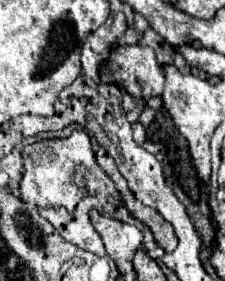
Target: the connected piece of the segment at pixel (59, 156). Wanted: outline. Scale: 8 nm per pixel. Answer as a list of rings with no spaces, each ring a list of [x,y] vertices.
[[[73,130],[71,136],[61,140],[39,140],[31,146],[25,146],[21,154],[25,164],[25,174],[19,188],[23,202],[35,204],[39,208],[65,206],[69,212],[73,212],[79,200],[83,200],[85,196],[97,196],[107,214],[113,214],[121,204],[121,196],[113,180],[95,162],[91,138],[85,130]]]

